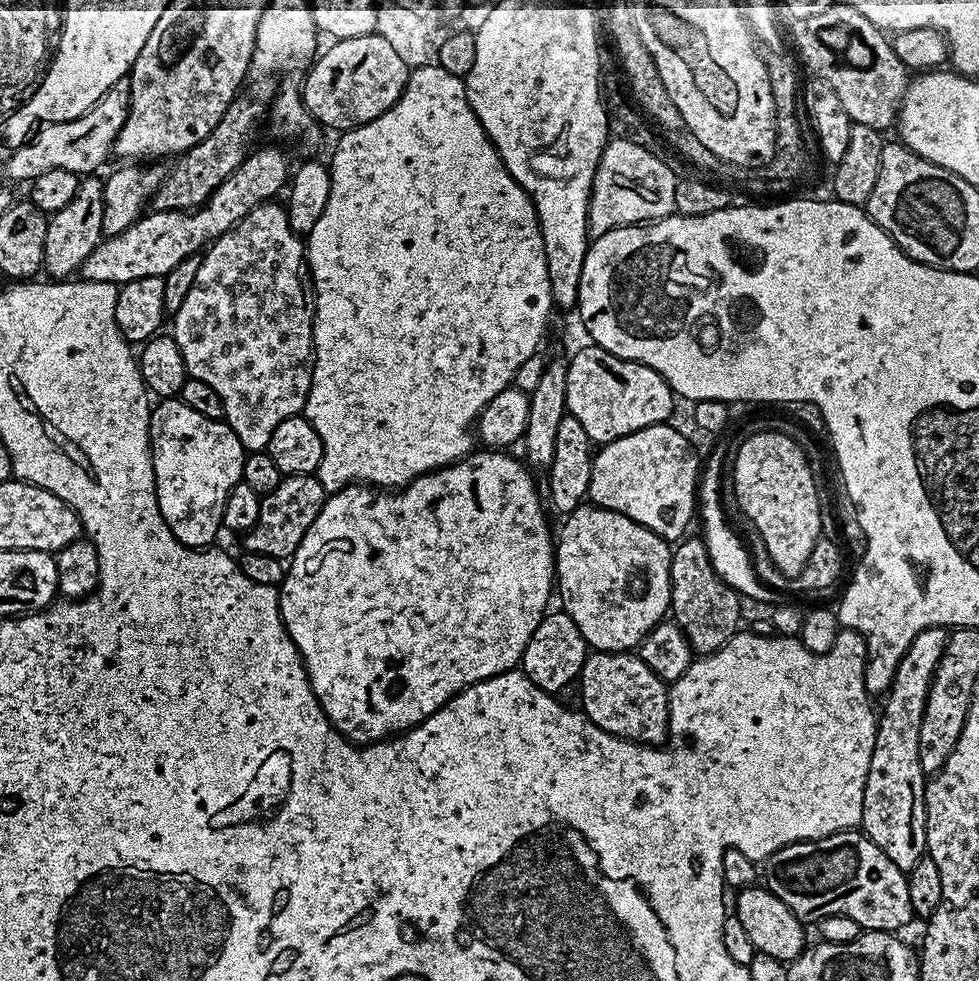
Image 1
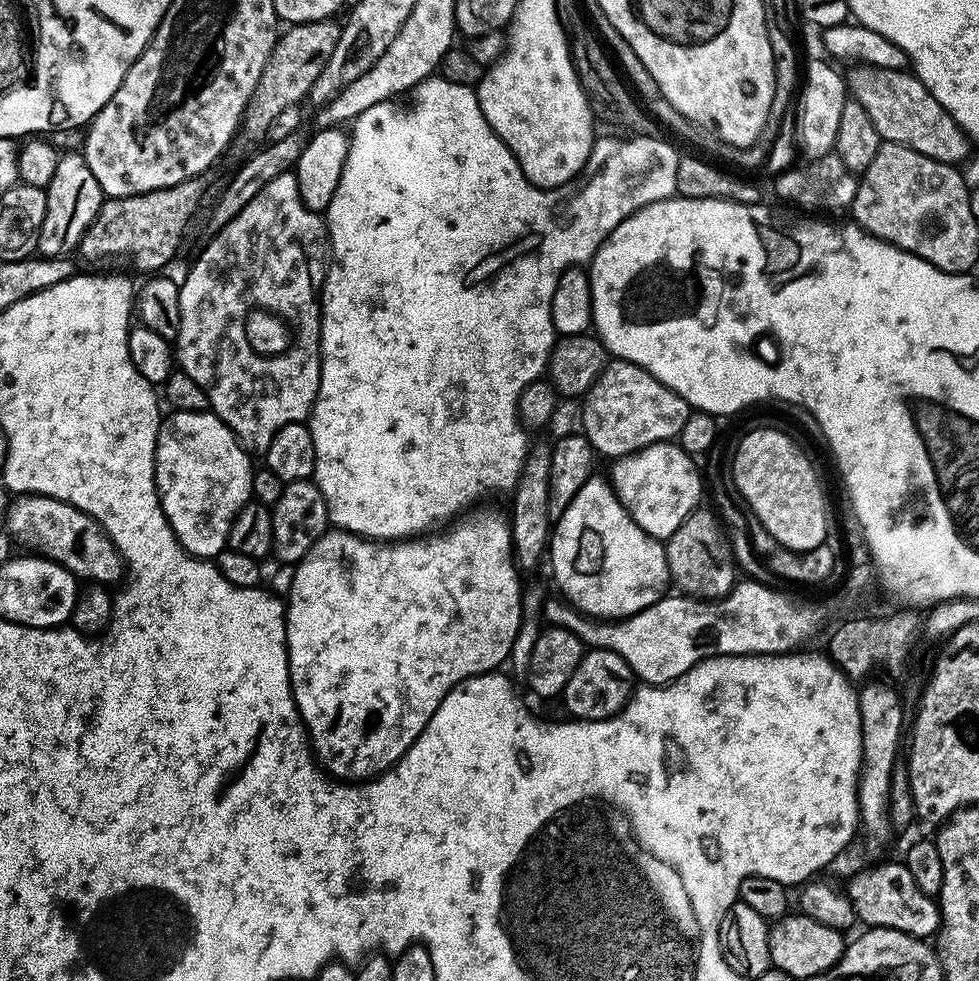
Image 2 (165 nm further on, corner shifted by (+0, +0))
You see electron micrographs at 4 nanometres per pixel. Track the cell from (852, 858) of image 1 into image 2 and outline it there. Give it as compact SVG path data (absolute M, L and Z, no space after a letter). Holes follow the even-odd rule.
M902 862L896 864L876 864L865 872L860 872L846 884L848 897L856 911L856 919L864 926L873 928L893 928L917 938L935 937L942 921L940 905L933 897L918 890L918 882Z

